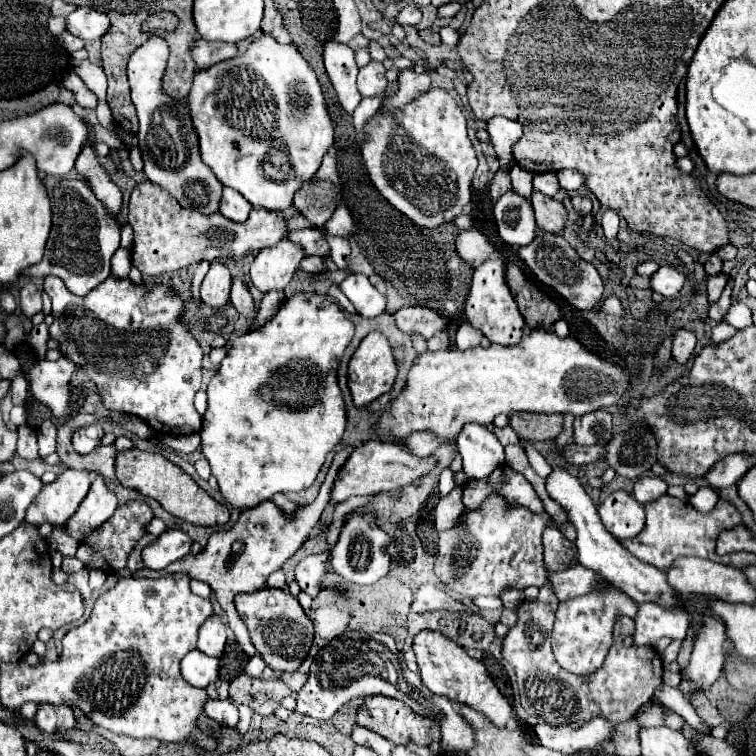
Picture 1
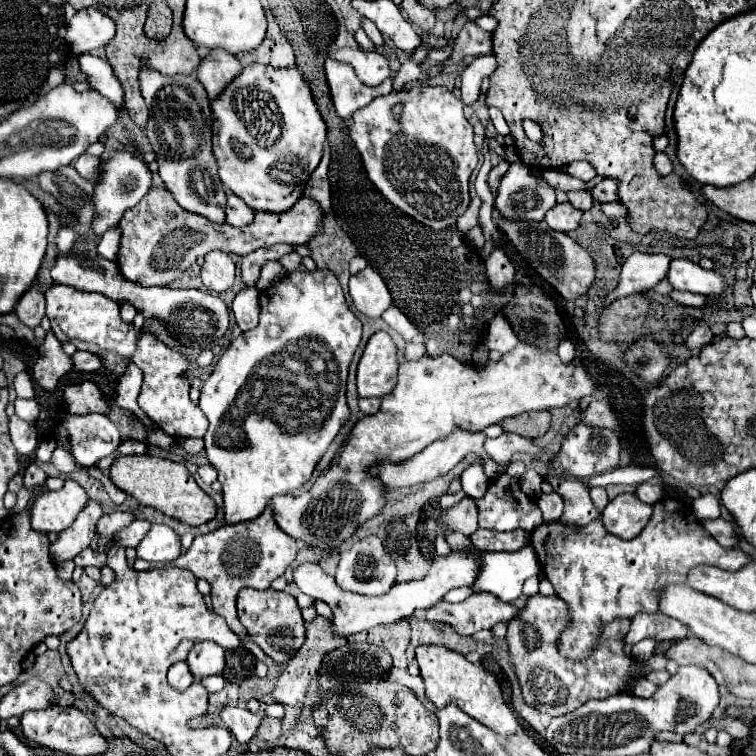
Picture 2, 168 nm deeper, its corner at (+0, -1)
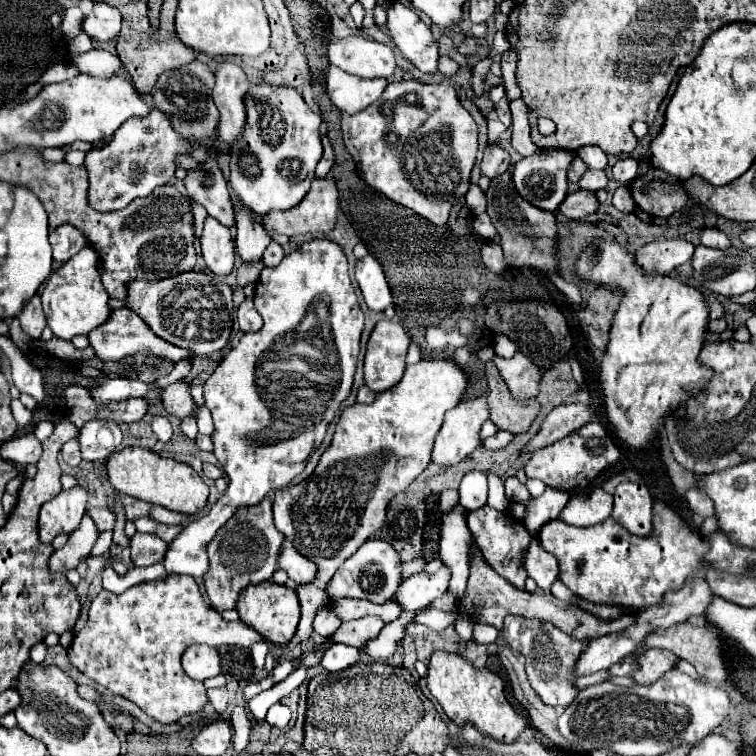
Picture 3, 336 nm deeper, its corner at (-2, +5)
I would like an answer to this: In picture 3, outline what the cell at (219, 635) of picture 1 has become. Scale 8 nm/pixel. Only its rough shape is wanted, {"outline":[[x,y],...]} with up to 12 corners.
{"outline":[[192,645],[182,655],[196,681],[220,675],[218,651]]}

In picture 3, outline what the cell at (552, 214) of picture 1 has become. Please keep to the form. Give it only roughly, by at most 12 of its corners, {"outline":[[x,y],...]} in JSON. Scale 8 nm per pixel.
{"outline":[[578,189],[566,197],[558,213],[582,219],[596,213],[594,191]]}

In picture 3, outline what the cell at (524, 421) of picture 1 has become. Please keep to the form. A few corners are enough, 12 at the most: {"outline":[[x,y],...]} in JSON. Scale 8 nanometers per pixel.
{"outline":[[486,363],[492,423],[526,433],[540,411],[536,399],[514,401],[494,363]]}

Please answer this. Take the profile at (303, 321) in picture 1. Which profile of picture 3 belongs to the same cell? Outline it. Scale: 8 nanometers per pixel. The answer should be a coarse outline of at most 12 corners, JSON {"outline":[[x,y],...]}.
{"outline":[[346,255],[262,269],[204,383],[230,483],[172,539],[204,577],[236,509],[302,473],[352,389],[364,313]]}

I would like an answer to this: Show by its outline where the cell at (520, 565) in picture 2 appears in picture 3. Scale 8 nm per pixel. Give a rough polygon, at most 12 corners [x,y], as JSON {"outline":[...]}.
{"outline":[[464,509],[442,517],[440,559],[448,591],[462,599],[470,575],[472,533]]}

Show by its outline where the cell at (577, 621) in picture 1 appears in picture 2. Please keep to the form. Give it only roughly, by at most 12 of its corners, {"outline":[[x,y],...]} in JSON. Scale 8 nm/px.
{"outline":[[658,501],[622,541],[602,521],[542,523],[532,547],[584,661],[604,623],[658,611],[690,567],[738,571],[690,505]]}

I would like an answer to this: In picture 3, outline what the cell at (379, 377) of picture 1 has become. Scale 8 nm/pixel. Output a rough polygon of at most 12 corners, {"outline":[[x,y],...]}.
{"outline":[[376,323],[364,381],[386,391],[402,379],[410,343],[400,323]]}

